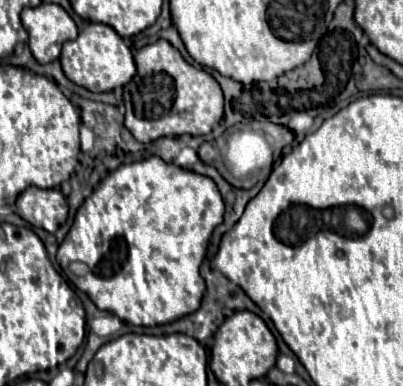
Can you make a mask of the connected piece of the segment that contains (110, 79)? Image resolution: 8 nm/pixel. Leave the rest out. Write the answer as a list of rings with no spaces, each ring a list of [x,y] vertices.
[[[89,23],[77,39],[67,41],[61,51],[61,67],[63,73],[67,75],[69,81],[73,81],[79,87],[85,87],[93,93],[103,93],[103,91],[113,91],[117,87],[127,85],[133,75],[135,75],[135,61],[129,51],[129,47],[123,43],[123,39],[111,29],[109,25],[103,23]]]

